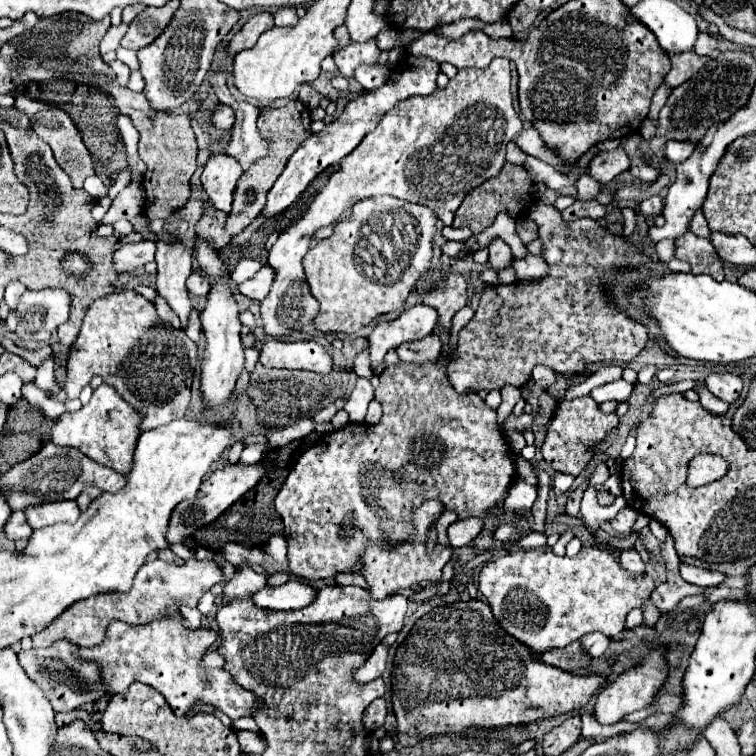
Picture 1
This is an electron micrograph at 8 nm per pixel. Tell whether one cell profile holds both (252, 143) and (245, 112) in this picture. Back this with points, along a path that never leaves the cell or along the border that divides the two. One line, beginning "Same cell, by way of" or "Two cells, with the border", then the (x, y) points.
Same cell, by way of (248, 127)

